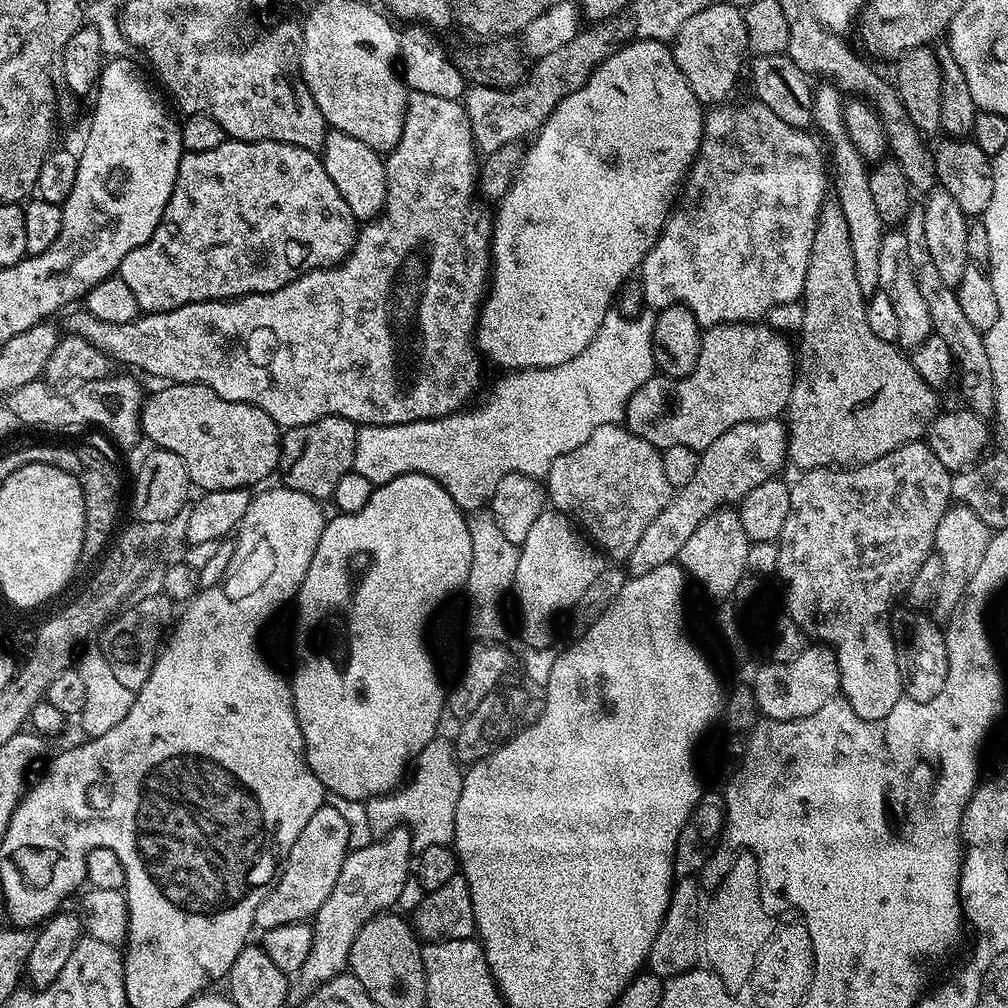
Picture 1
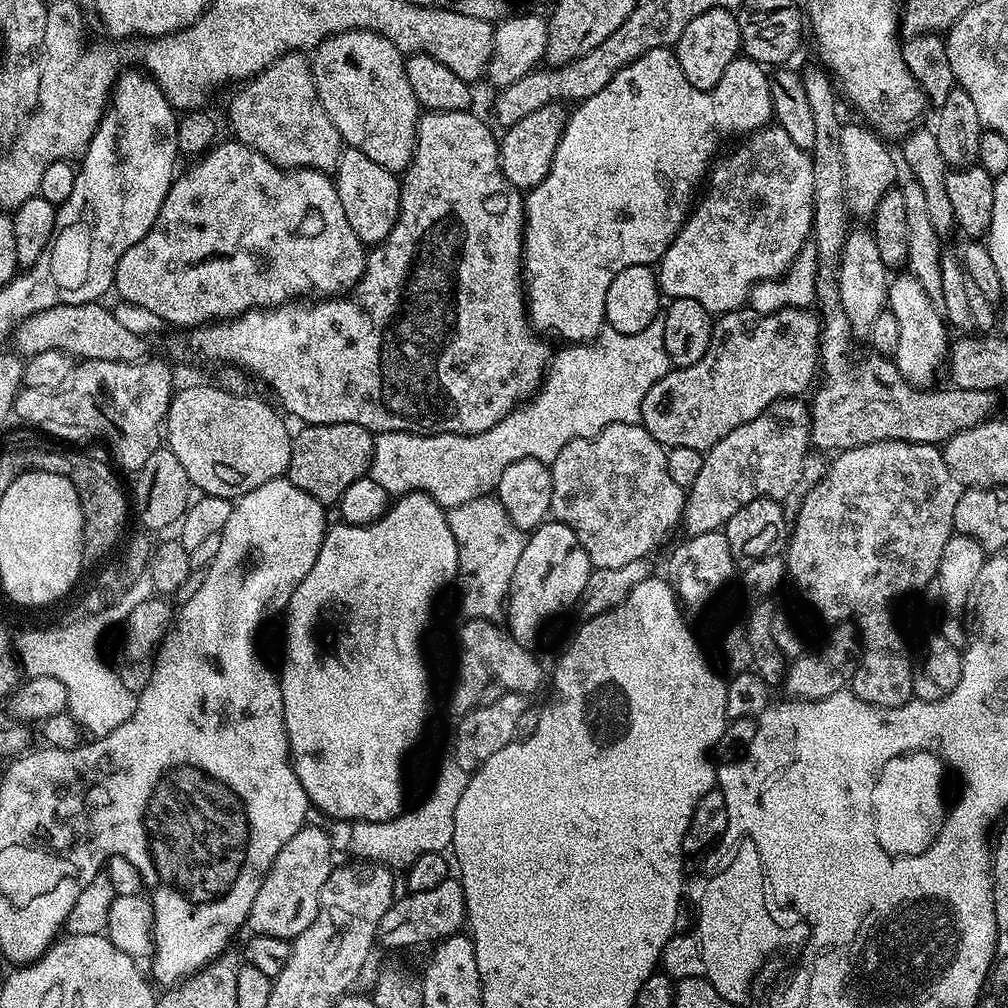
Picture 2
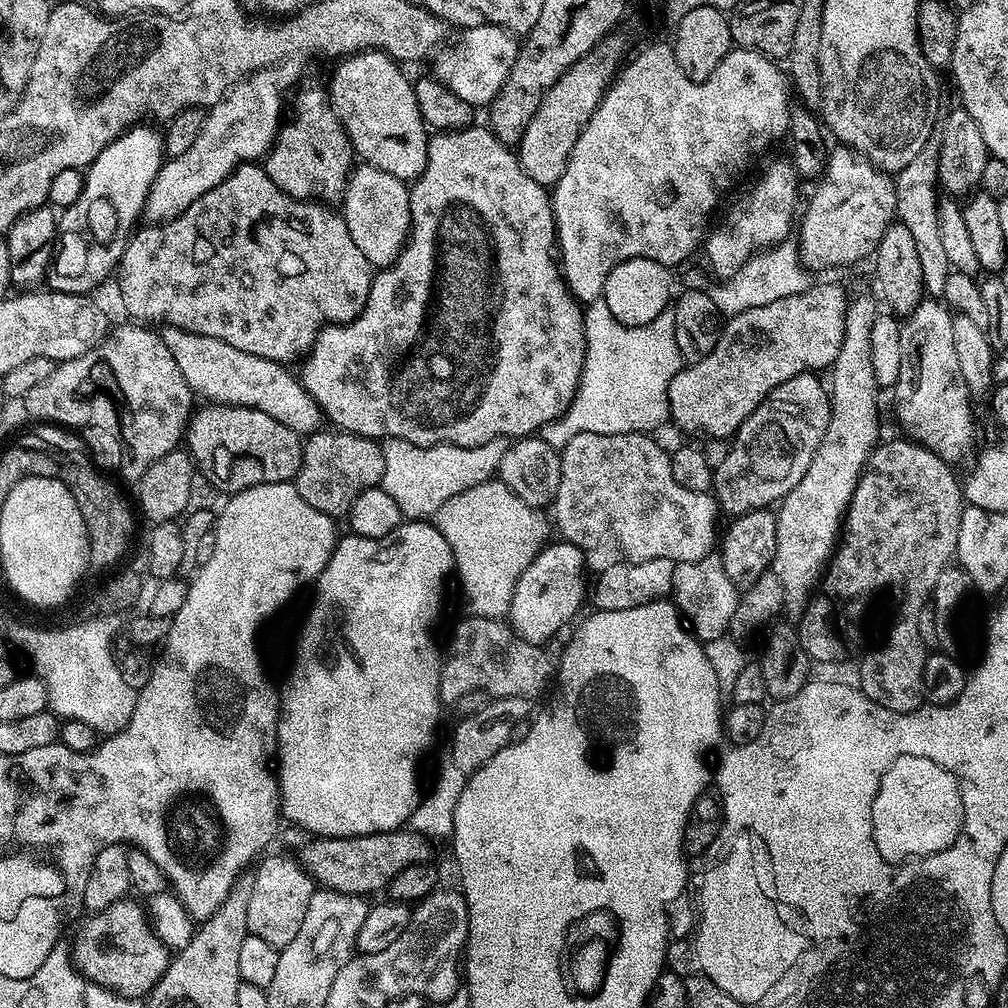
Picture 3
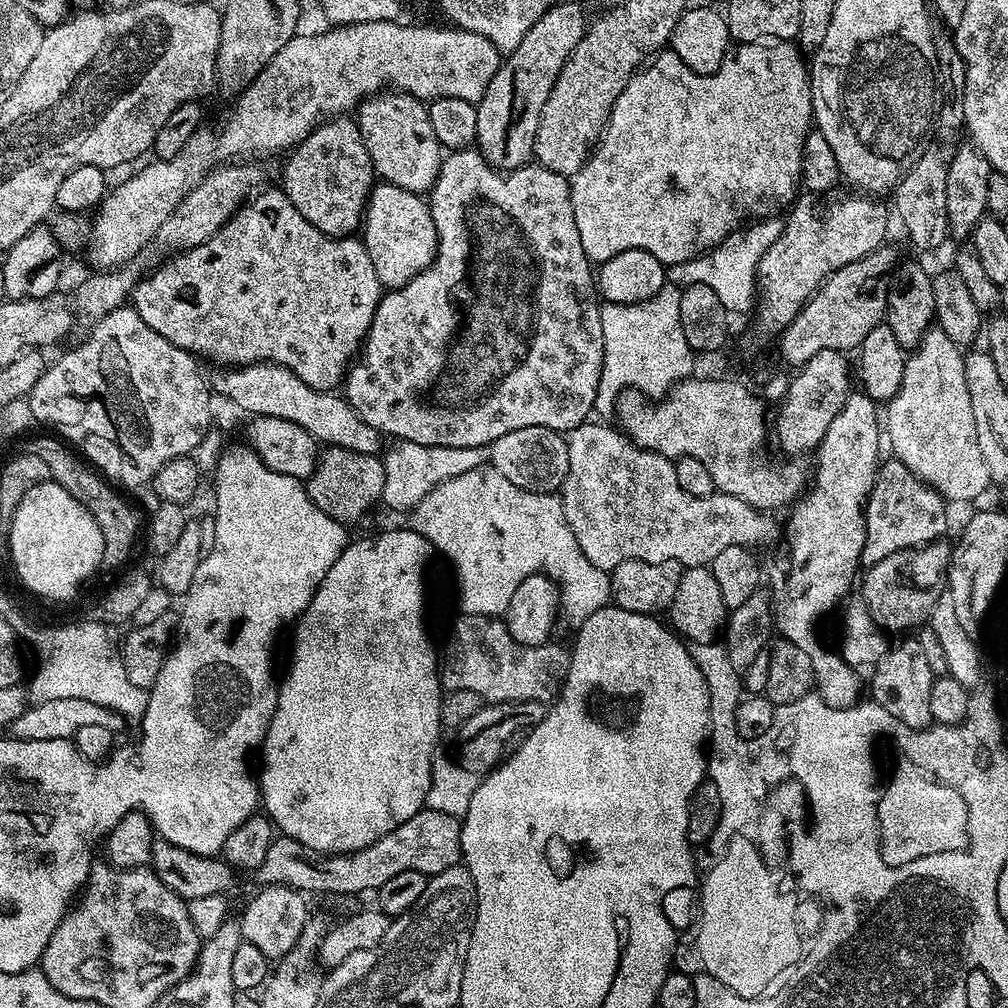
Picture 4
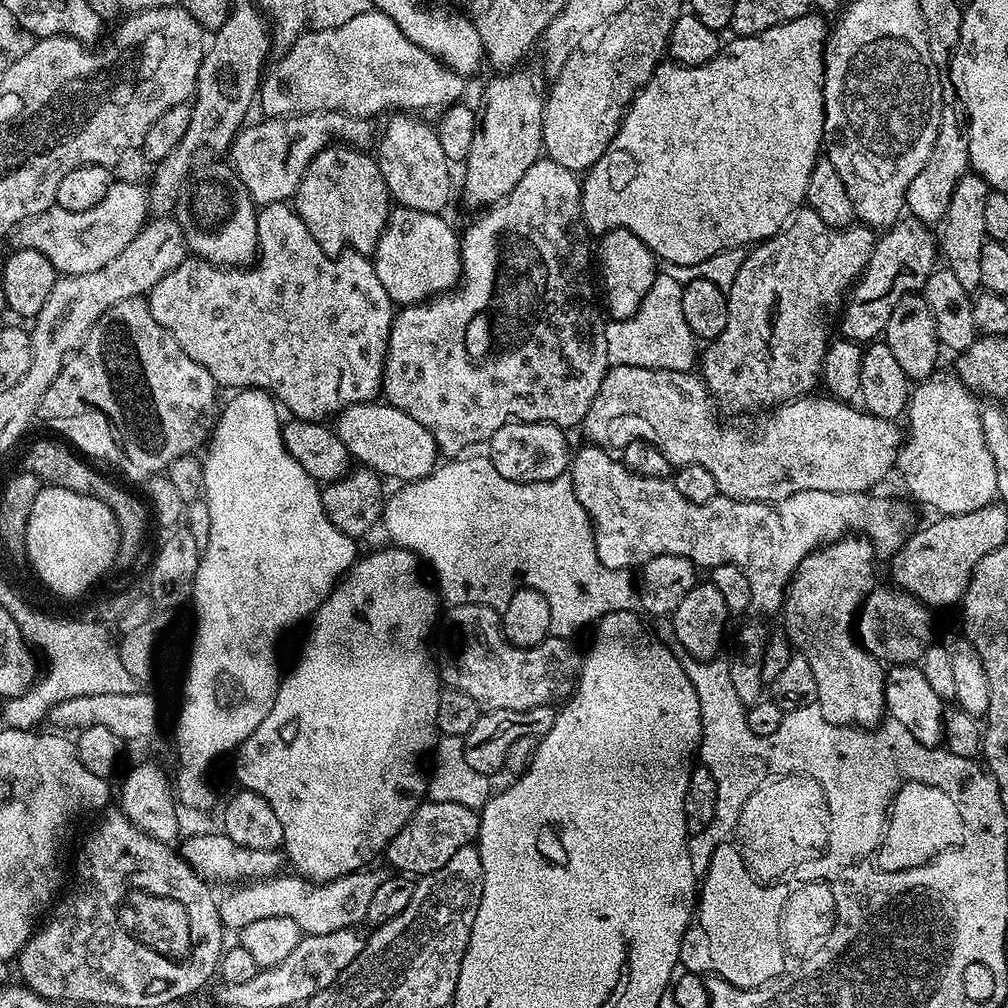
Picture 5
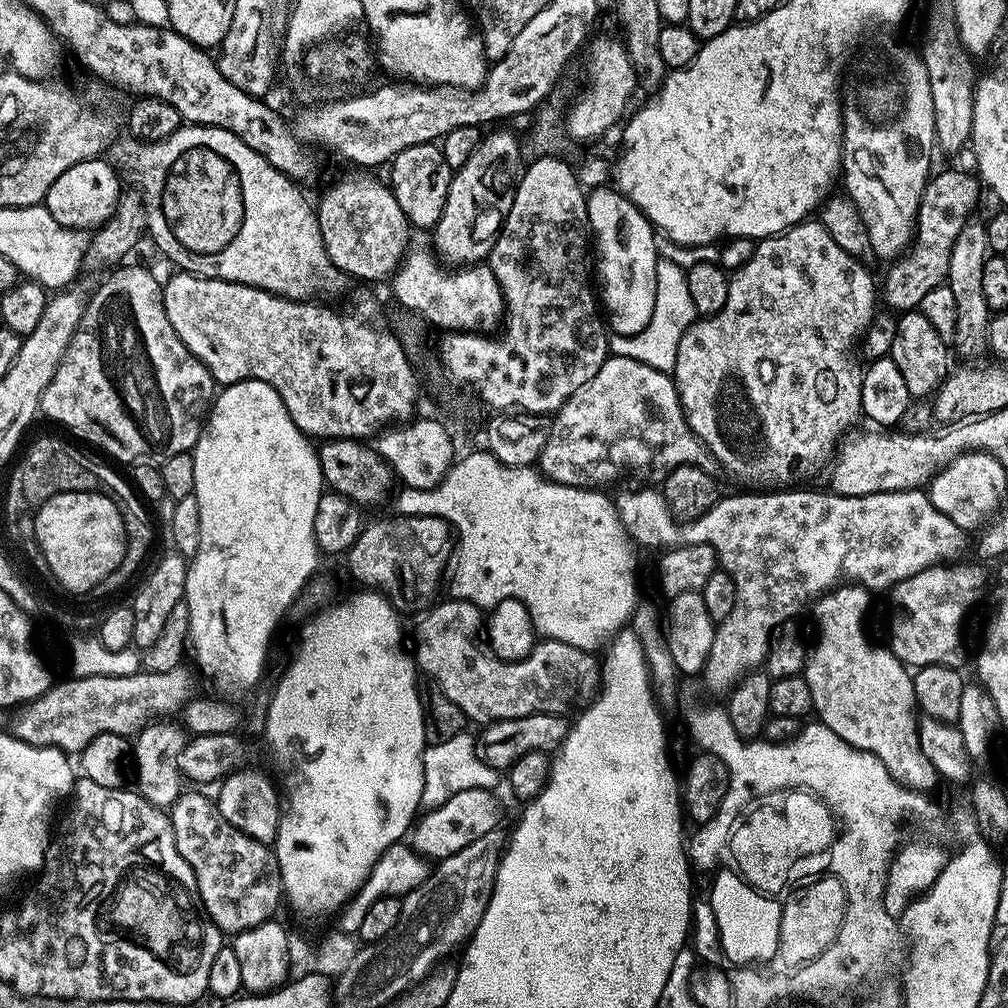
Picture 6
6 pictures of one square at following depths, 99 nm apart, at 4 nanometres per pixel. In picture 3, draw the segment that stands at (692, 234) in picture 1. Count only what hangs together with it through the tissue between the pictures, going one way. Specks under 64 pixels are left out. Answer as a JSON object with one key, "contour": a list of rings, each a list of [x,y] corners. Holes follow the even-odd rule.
{"contour":[[[787,159],[776,160],[773,164],[768,164],[764,168],[764,173],[756,180],[753,188],[748,188],[732,205],[728,208],[728,213],[724,216],[724,221],[720,225],[713,227],[707,233],[702,244],[702,253],[708,259],[708,268],[716,278],[727,278],[734,275],[740,267],[753,255],[761,250],[771,249],[775,245],[783,245],[789,238],[788,231],[793,231],[792,215],[796,212],[796,183],[798,177],[795,168]]]}

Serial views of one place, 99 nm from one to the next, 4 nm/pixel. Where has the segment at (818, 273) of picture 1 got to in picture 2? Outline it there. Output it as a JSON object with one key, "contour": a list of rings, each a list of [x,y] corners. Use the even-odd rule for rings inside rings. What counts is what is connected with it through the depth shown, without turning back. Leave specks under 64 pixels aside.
{"contour":[[[823,67],[803,69],[800,77],[802,86],[806,86],[806,98],[814,118],[814,146],[810,153],[814,170],[810,238],[817,246],[819,267],[824,269],[817,278],[814,303],[820,317],[818,368],[822,376],[824,372],[824,381],[816,393],[811,393],[811,447],[835,454],[845,448],[857,448],[883,440],[943,445],[954,434],[989,419],[995,413],[992,411],[996,408],[997,393],[970,390],[966,386],[947,386],[931,392],[931,387],[911,384],[898,370],[895,359],[879,356],[873,351],[869,351],[868,356],[856,357],[857,341],[852,334],[850,318],[846,318],[846,310],[842,310],[837,277],[832,272],[826,272],[826,268],[832,270],[839,265],[842,246],[850,231],[848,192],[844,189],[846,168],[842,162],[842,130],[845,121],[840,120],[841,101],[833,79]]]}

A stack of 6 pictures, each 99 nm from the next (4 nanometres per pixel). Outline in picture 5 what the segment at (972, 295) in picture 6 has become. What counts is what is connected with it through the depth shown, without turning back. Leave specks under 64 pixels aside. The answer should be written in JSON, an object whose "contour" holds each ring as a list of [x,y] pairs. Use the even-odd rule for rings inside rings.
{"contour":[[[965,174],[954,186],[954,194],[950,198],[948,213],[944,215],[942,229],[942,260],[946,267],[955,274],[958,282],[969,293],[975,293],[981,287],[982,248],[989,241],[986,232],[985,205],[990,189],[982,177]]]}

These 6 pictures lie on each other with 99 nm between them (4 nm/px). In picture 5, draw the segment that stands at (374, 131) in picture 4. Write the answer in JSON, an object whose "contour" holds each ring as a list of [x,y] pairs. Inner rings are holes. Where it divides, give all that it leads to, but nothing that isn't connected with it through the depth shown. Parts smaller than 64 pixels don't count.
{"contour":[[[412,114],[398,115],[402,116],[394,117],[385,126],[384,133],[378,136],[378,163],[388,187],[388,195],[401,208],[443,213],[452,196],[453,165],[438,143],[438,134],[431,123],[423,124],[415,120],[416,116]]]}

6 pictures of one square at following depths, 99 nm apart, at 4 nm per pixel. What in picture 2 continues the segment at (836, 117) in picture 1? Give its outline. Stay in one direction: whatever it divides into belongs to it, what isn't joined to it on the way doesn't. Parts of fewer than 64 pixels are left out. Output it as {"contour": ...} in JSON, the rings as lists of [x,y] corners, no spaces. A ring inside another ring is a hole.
{"contour":[[[853,227],[849,231],[846,242],[842,246],[836,277],[836,285],[842,298],[842,310],[846,310],[846,318],[850,318],[853,337],[868,337],[870,329],[878,319],[878,314],[882,314],[888,308],[888,281],[890,279],[890,269],[886,266],[886,262],[882,262],[882,254],[878,251],[878,242],[872,233],[871,227]]]}

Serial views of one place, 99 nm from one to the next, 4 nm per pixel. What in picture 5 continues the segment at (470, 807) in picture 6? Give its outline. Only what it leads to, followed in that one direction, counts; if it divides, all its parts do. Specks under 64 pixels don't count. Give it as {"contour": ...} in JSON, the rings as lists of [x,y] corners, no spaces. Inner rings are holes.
{"contour":[[[429,799],[421,803],[413,816],[398,830],[386,849],[386,857],[400,874],[421,878],[442,869],[458,850],[471,845],[480,835],[480,818],[475,808],[454,802]]]}

